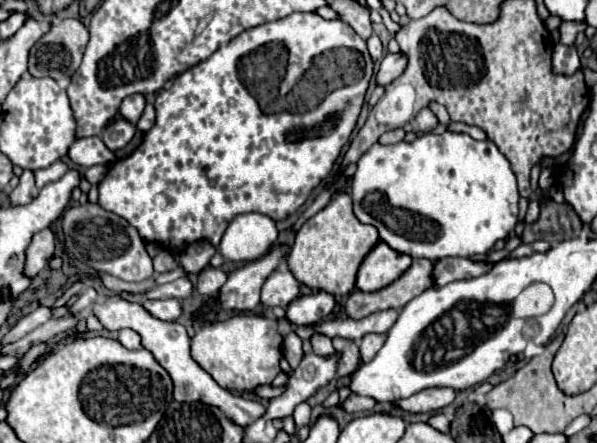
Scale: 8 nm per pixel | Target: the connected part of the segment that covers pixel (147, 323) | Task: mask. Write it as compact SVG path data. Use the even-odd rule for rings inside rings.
M105 297L103 301L93 305L93 313L99 317L99 321L105 325L105 329L111 331L111 315L115 315L115 329L133 329L141 335L143 347L157 359L157 363L171 375L173 379L173 397L175 401L183 403L193 403L193 401L203 401L207 405L215 405L219 407L227 417L231 417L235 423L247 427L249 423L257 421L263 413L265 407L263 403L245 397L245 395L233 395L231 391L219 387L213 377L209 373L205 373L189 355L189 335L185 331L185 327L181 323L167 323L161 319L155 319L153 315L149 315L141 303L129 303L121 297Z

